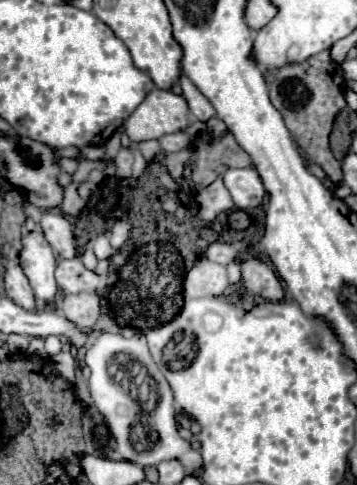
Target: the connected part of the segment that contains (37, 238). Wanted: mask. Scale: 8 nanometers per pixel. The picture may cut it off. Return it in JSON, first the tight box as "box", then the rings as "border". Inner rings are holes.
{"box":[19,230,57,302],"border":[[[31,230],[25,232],[23,238],[23,248],[19,252],[19,264],[29,278],[29,284],[37,296],[39,302],[53,302],[57,294],[57,284],[55,284],[55,252],[47,244],[45,236],[41,230]]]}

